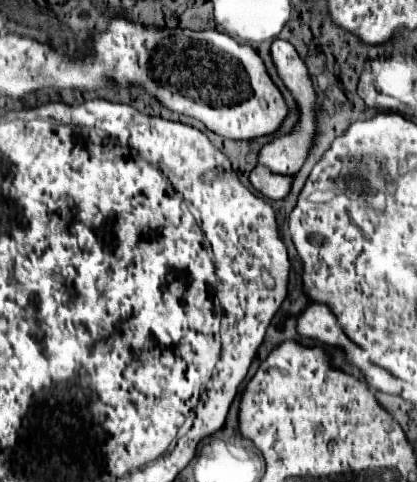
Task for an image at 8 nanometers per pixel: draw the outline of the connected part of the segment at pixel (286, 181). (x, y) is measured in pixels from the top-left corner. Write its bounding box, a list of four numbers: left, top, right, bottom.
[249,166,293,200]

